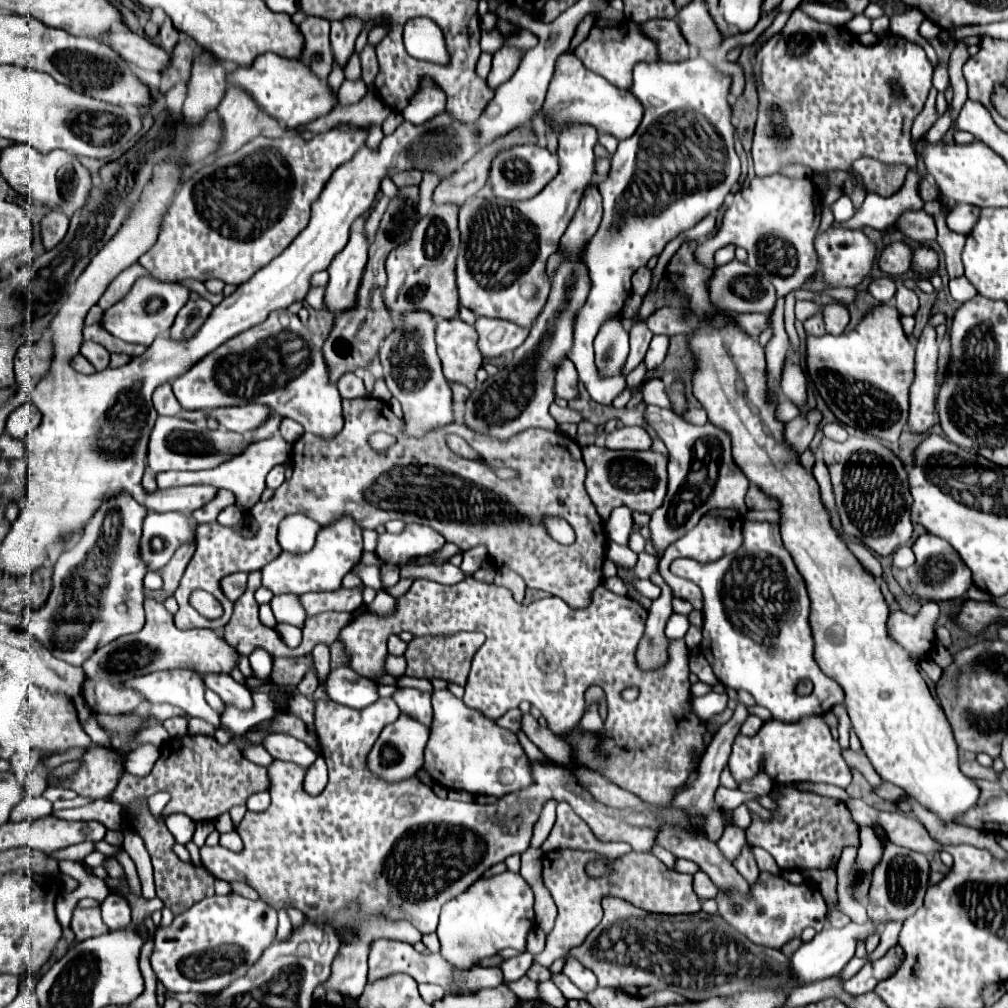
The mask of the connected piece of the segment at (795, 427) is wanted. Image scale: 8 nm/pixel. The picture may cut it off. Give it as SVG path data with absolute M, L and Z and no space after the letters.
M808 409L808 417L804 417L804 419L796 417L784 425L784 439L796 455L802 455L808 449L814 433L816 433L818 421L820 421L820 413L816 409Z

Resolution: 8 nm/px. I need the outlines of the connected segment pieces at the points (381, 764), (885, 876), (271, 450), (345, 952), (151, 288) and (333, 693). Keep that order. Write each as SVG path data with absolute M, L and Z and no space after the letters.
M402 713L394 723L386 725L380 733L378 741L374 743L370 755L368 755L368 767L370 771L378 773L386 781L402 781L406 777L412 777L418 773L418 769L424 765L424 745L428 741L430 729L422 725L420 721L414 721L414 717Z
M872 825L872 829L878 833L878 837L884 843L884 853L880 863L874 867L872 883L870 883L870 895L868 895L868 917L876 925L886 925L890 921L904 921L914 911L918 911L924 903L924 893L928 889L928 877L930 877L930 863L926 855L910 851L906 847L894 845L884 829L880 825Z
M278 435L278 437L270 437L270 439L262 439L262 441L252 443L242 455L238 455L238 457L234 457L234 459L214 467L214 469L208 469L208 471L194 471L194 473L166 471L166 473L158 473L156 483L160 489L178 487L178 485L196 485L196 483L208 483L208 485L214 485L220 489L230 489L230 491L234 491L234 495L238 499L238 507L242 511L248 511L254 503L260 501L260 495L266 489L266 485L264 485L266 473L272 467L282 465L286 459L288 459L288 443Z
M352 939L352 943L340 947L340 955L332 965L332 975L324 985L316 987L314 1001L326 999L326 987L336 989L342 995L350 995L356 1001L367 983L367 977L368 941L360 945L360 939Z
M138 279L134 287L126 293L124 299L120 299L116 305L104 311L102 315L102 327L128 343L140 343L140 345L152 345L152 341L158 335L164 335L170 331L176 313L184 307L188 301L188 289L178 283L160 283L154 279Z
M340 667L328 675L326 693L332 701L354 709L364 709L380 699L378 685L372 679L354 673L350 667Z

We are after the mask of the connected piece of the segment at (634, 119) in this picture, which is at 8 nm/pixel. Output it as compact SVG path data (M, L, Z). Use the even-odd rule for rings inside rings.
M562 53L554 65L554 75L552 75L544 105L532 117L530 129L534 131L534 121L538 119L552 121L556 135L560 133L562 125L570 125L570 123L584 125L586 123L586 125L596 127L598 133L608 133L608 135L614 135L618 141L622 141L636 133L642 121L642 113L644 113L642 105L634 101L634 97L628 91L610 85L602 75L596 75L594 71L586 69L574 53Z

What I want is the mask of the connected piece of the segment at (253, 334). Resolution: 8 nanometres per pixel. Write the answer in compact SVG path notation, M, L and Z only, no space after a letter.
M272 315L272 321L264 321L248 329L246 333L232 337L230 341L220 345L220 349L198 361L190 371L186 371L172 383L172 391L184 409L216 409L216 407L230 407L244 403L260 403L260 405L268 405L270 409L274 409L284 417L292 417L304 427L306 433L314 433L316 437L322 439L336 437L344 425L342 397L336 385L328 383L328 369L322 351L312 353L308 345L310 345L308 331L286 333L286 325L274 323L274 315Z

